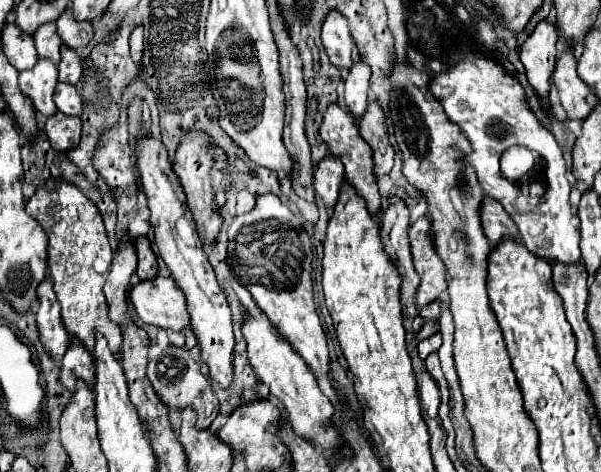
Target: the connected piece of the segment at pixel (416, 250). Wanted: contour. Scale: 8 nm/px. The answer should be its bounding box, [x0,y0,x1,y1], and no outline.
[410,218,446,308]

